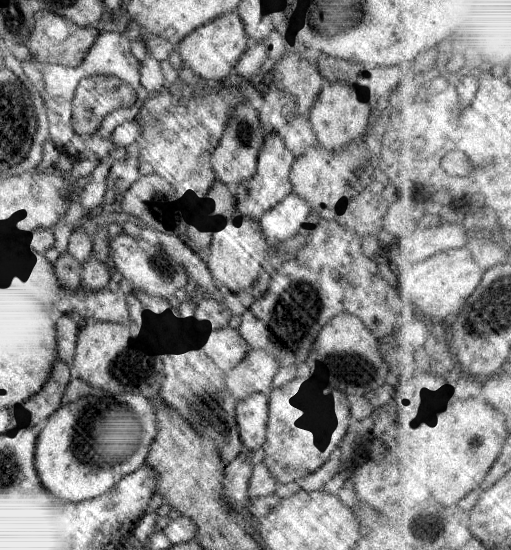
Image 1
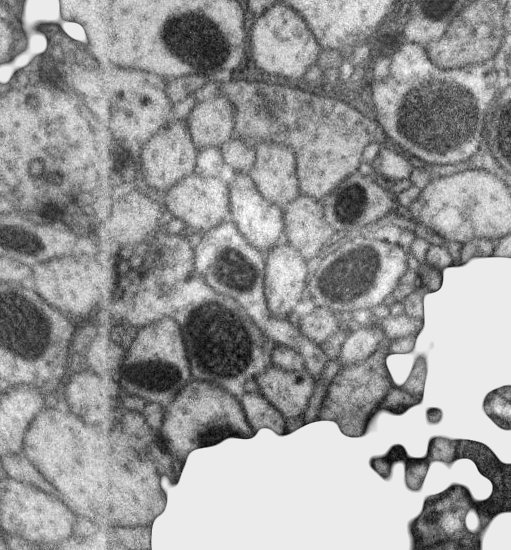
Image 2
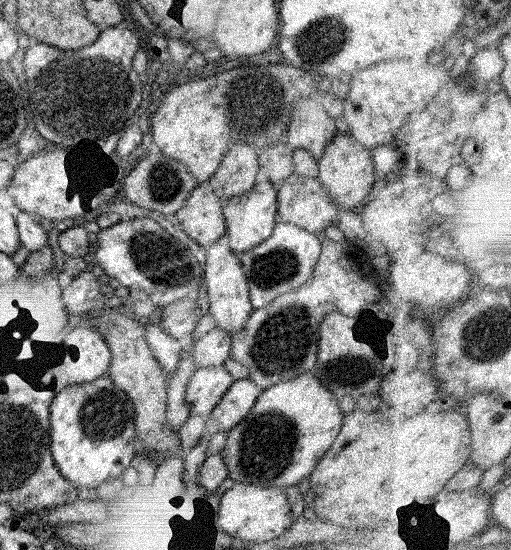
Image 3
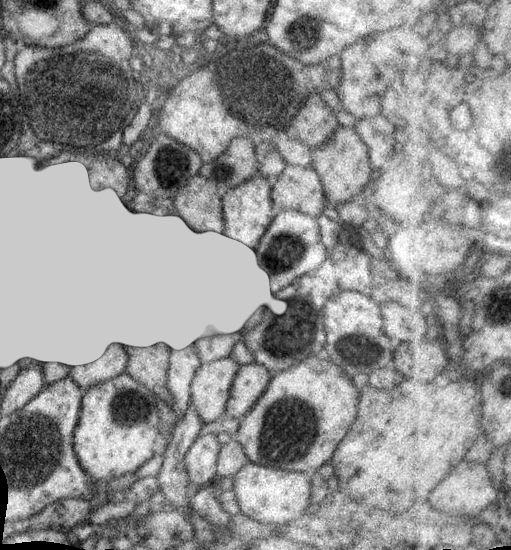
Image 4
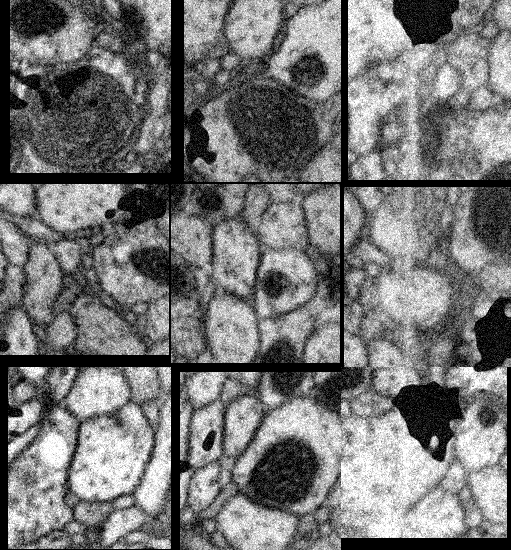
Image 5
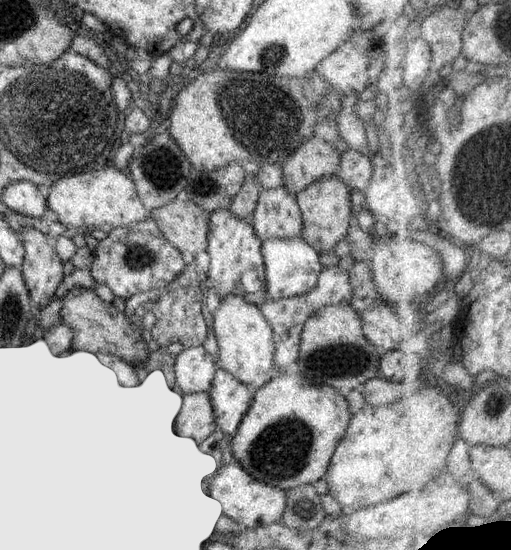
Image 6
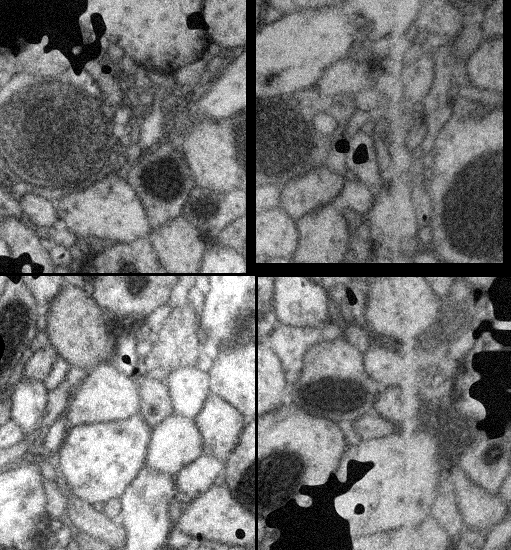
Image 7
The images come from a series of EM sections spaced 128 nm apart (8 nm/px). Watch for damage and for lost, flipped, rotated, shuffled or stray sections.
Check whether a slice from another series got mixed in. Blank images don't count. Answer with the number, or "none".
none

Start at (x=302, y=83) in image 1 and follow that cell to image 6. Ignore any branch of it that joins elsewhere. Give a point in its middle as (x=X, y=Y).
(x=316, y=158)

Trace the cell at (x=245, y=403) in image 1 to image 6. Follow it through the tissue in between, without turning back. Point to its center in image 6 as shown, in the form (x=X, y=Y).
(x=231, y=398)

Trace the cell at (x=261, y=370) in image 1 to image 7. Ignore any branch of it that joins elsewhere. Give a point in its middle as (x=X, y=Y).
(x=177, y=442)

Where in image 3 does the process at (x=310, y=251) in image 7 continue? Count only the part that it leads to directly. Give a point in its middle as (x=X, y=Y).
(x=345, y=171)

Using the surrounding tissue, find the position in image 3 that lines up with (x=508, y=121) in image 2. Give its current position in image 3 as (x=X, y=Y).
(x=12, y=95)

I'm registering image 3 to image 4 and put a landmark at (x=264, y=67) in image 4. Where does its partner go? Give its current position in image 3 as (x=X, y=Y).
(x=269, y=86)

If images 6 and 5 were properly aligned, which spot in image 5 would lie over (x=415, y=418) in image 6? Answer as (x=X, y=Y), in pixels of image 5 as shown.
(x=404, y=437)

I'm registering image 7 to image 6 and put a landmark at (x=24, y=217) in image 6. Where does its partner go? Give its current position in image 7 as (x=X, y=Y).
(x=20, y=225)

